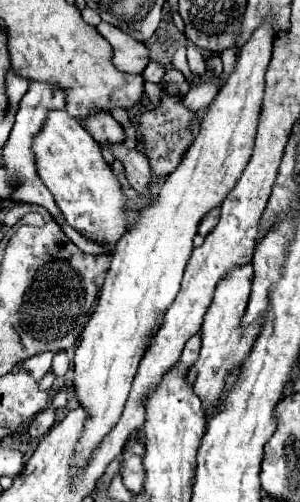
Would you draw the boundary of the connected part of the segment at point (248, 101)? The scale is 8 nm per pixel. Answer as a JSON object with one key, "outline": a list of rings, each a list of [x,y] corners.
{"outline":[[[265,20],[241,48],[231,76],[207,110],[201,130],[191,148],[185,152],[181,164],[165,178],[155,202],[139,212],[137,222],[119,240],[115,252],[111,254],[111,268],[99,294],[97,308],[85,324],[73,358],[75,396],[79,404],[85,406],[89,418],[75,446],[71,478],[85,470],[93,450],[101,446],[105,434],[109,434],[109,428],[119,422],[131,382],[145,354],[145,338],[155,328],[157,316],[173,304],[179,292],[183,270],[193,250],[197,226],[211,208],[225,200],[225,194],[229,194],[229,190],[235,186],[241,170],[251,158],[273,38],[271,22]]]}

